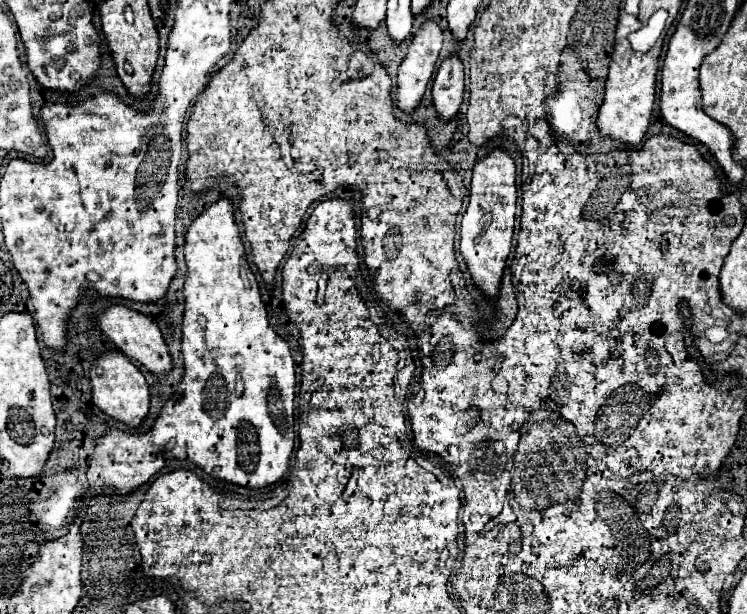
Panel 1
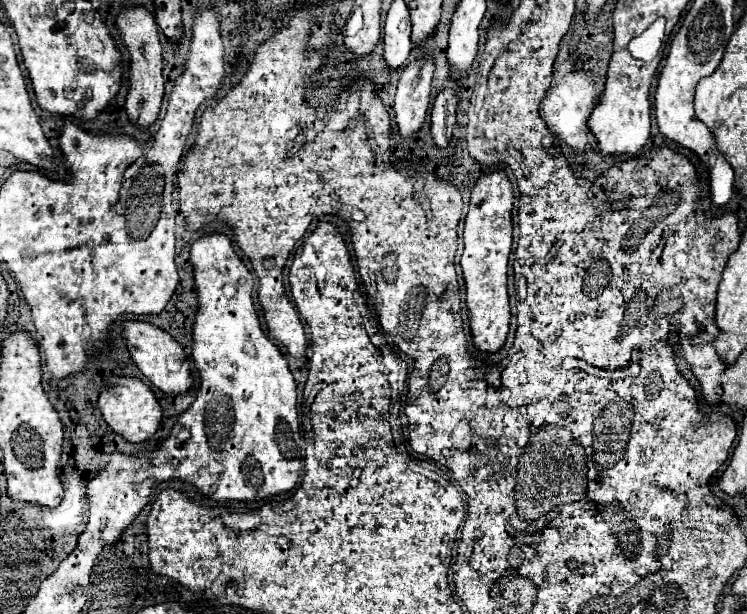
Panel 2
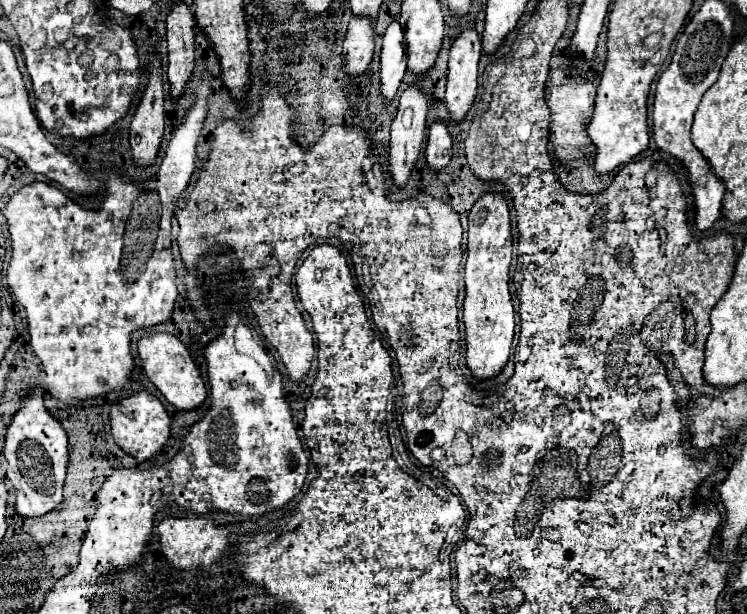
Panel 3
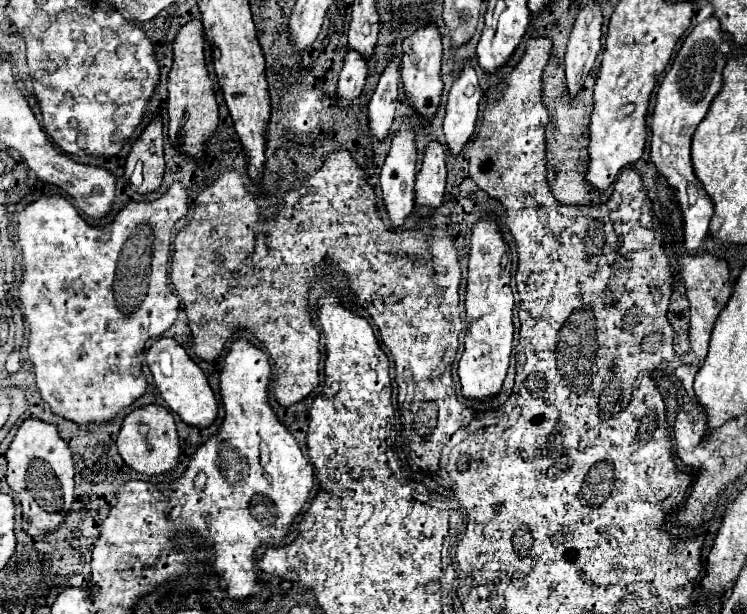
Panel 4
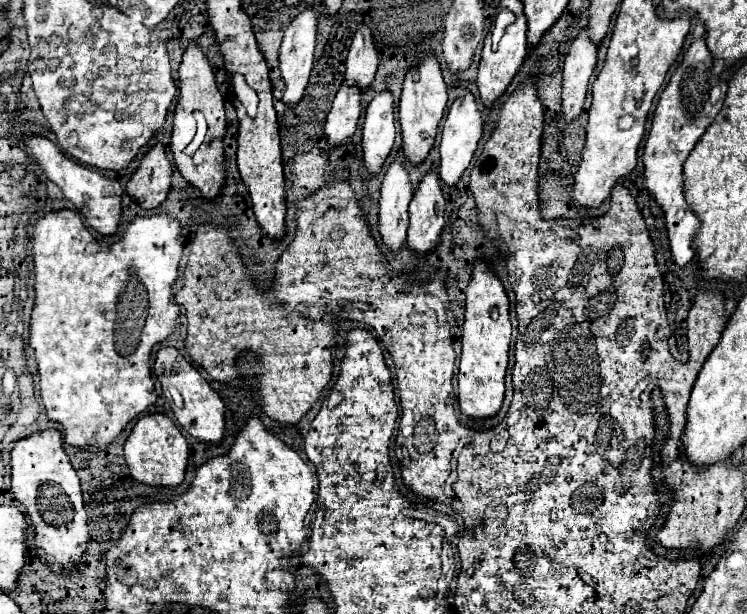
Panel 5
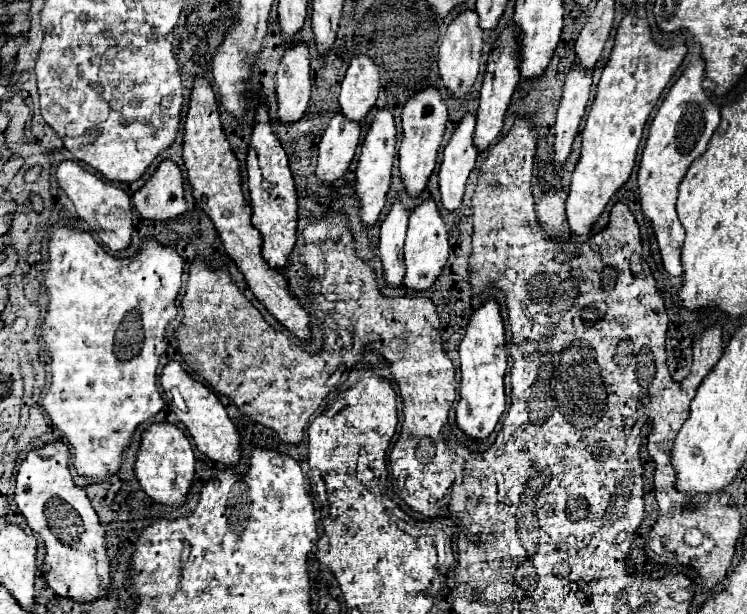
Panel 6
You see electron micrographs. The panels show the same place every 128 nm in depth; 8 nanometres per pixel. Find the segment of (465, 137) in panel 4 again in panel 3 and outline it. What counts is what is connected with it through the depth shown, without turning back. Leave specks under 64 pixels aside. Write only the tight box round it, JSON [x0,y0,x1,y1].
[446,26,482,124]

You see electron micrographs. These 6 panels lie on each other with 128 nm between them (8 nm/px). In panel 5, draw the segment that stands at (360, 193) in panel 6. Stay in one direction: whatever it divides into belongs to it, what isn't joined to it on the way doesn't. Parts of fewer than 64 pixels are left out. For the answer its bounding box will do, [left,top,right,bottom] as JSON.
[362,92,396,176]

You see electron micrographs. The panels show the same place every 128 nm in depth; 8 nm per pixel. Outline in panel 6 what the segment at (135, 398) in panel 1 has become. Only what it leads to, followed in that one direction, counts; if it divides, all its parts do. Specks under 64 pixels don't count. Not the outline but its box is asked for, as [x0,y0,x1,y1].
[134,422,196,506]

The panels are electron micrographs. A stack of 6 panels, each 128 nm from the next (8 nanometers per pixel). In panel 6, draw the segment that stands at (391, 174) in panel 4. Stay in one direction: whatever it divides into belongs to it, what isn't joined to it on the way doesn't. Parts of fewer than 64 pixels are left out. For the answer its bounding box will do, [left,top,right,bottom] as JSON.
[378,202,408,288]

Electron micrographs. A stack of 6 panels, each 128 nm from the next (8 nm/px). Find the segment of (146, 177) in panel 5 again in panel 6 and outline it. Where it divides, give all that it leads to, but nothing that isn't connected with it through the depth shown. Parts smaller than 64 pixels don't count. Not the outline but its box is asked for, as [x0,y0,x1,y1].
[132,160,188,222]

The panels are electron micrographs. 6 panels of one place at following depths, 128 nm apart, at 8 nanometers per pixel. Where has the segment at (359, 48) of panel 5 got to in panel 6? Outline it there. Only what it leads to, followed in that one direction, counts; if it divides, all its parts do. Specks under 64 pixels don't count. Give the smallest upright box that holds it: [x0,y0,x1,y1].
[340,56,380,122]

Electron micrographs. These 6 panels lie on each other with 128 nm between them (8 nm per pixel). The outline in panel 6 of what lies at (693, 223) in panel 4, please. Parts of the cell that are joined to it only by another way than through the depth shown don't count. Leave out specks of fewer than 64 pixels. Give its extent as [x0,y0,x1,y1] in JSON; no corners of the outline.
[638,60,720,276]

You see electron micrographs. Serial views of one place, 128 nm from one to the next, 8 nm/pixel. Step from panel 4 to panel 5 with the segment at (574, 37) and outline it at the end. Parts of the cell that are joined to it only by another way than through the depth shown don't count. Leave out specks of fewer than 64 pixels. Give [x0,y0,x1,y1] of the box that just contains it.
[562,30,598,122]

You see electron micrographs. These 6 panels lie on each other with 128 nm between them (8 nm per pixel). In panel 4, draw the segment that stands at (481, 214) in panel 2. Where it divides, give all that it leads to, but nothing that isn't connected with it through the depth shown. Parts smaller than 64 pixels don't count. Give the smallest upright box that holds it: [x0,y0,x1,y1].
[458,218,514,400]

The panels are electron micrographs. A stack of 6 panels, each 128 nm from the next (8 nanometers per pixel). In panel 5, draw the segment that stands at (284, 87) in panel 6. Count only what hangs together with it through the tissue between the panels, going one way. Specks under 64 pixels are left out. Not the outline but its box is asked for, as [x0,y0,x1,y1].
[280,8,316,108]

